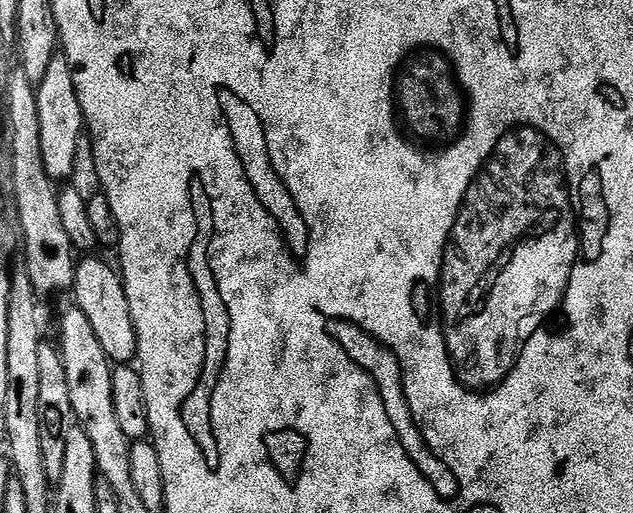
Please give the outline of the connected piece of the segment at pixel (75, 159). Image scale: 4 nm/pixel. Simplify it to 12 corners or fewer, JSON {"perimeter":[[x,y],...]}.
{"perimeter":[[62,53],[36,87],[41,161],[53,181],[79,163],[85,124]]}

